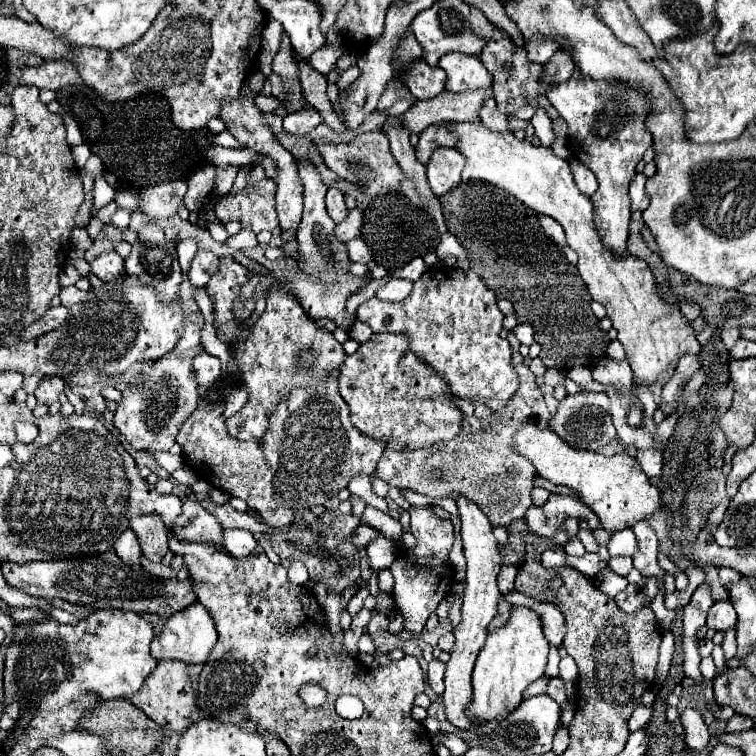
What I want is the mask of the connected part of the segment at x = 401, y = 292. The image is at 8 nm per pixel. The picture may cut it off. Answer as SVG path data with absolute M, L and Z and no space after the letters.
M389 279L385 285L381 285L377 291L375 291L375 297L377 299L383 299L383 301L403 301L413 289L413 283L411 281L405 281L405 279Z

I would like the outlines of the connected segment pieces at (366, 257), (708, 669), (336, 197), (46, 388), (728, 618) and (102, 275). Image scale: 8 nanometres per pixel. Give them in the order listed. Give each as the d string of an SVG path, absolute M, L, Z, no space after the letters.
M363 239L347 241L345 247L347 247L347 253L349 253L349 259L351 259L351 261L359 261L359 263L369 263L369 261L371 261L369 247L365 245Z
M711 655L701 659L701 673L703 673L705 681L713 681L713 679L715 679L717 669L715 669L715 663L713 663L713 657L711 657Z
M329 187L327 191L327 213L335 223L341 223L347 215L347 207L345 207L345 197L339 189Z
M43 377L38 385L39 387L35 389L35 397L39 403L45 403L45 405L55 403L65 388L61 377Z
M719 601L709 609L707 627L715 631L725 631L737 625L737 613L729 601Z
M111 251L111 253L103 253L97 259L91 261L91 273L103 281L113 279L115 275L119 275L123 271L123 259Z

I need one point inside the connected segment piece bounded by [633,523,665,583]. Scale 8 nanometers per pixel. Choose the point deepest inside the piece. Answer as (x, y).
(645, 559)

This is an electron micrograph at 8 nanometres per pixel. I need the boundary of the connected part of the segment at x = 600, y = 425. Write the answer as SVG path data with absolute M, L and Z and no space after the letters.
M575 393L575 395L567 395L557 411L553 413L549 427L571 447L575 449L589 449L589 451L597 451L599 447L607 445L613 437L615 437L615 427L613 421L609 417L609 399L603 393Z

